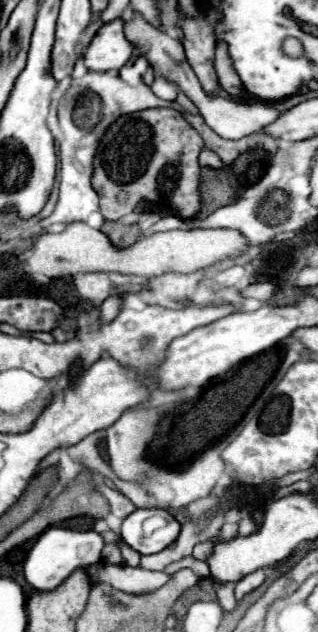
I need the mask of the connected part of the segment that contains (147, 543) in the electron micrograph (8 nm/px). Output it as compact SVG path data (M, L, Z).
M136 509L122 521L122 539L140 555L166 549L180 533L180 523L164 509Z

